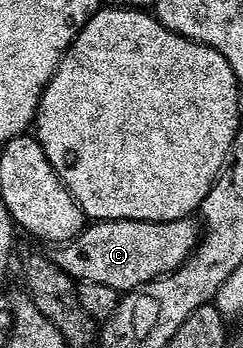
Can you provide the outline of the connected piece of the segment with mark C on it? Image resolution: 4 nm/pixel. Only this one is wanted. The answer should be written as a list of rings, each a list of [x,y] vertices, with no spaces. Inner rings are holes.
[[[192,218],[165,222],[104,219],[88,224],[76,238],[54,246],[49,256],[76,282],[108,285],[124,293],[174,271],[197,246],[200,232]]]

